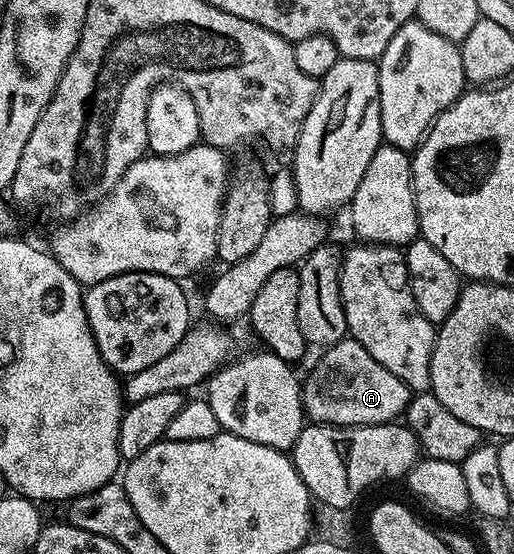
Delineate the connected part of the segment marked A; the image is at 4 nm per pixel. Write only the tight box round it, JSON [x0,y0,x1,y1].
[302,337,413,427]

